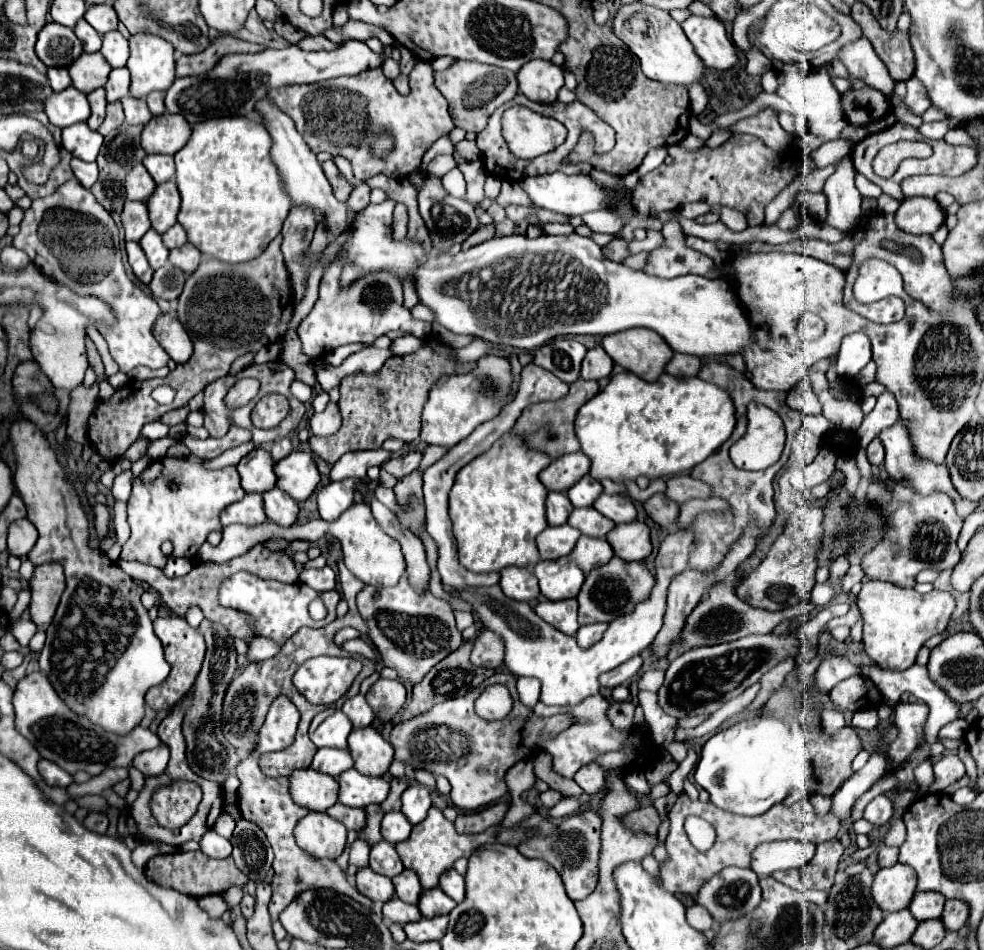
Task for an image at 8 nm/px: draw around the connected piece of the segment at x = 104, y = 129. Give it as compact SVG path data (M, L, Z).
M120 101L108 103L108 107L106 107L106 119L104 119L104 123L100 125L98 133L100 133L100 135L108 135L110 131L118 129L118 125L122 125L122 123L124 123L124 113L122 113Z

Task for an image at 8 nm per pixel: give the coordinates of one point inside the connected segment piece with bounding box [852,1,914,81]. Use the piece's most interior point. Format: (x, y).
(894, 49)

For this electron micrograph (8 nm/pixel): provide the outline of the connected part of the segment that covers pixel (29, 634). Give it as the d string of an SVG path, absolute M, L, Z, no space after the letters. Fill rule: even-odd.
M24 615L20 621L14 621L14 623L12 623L10 631L12 631L12 635L18 639L18 643L20 643L22 647L28 647L30 639L32 639L34 633L36 633L36 625L34 625L34 621L30 621L28 615Z

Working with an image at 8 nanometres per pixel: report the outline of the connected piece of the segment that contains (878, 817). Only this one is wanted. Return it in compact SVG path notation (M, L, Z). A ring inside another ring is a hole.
M886 795L874 797L874 801L870 801L870 805L866 805L866 809L864 809L864 819L868 819L874 825L888 823L892 815L894 815L894 807Z

